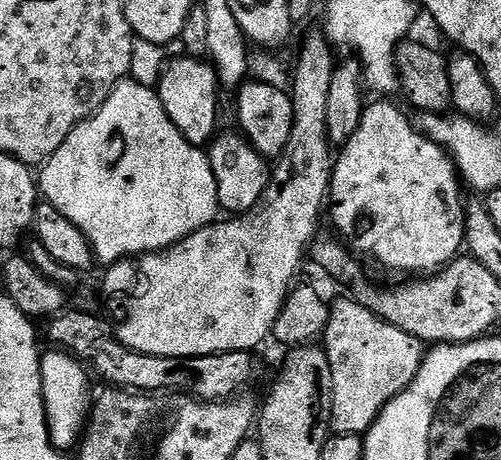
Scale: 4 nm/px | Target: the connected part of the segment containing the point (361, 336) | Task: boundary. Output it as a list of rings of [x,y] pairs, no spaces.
[[[357,298],[334,299],[330,303],[323,347],[327,362],[331,362],[332,431],[339,436],[360,438],[380,418],[383,409],[412,387],[427,355],[422,340],[376,316]]]

